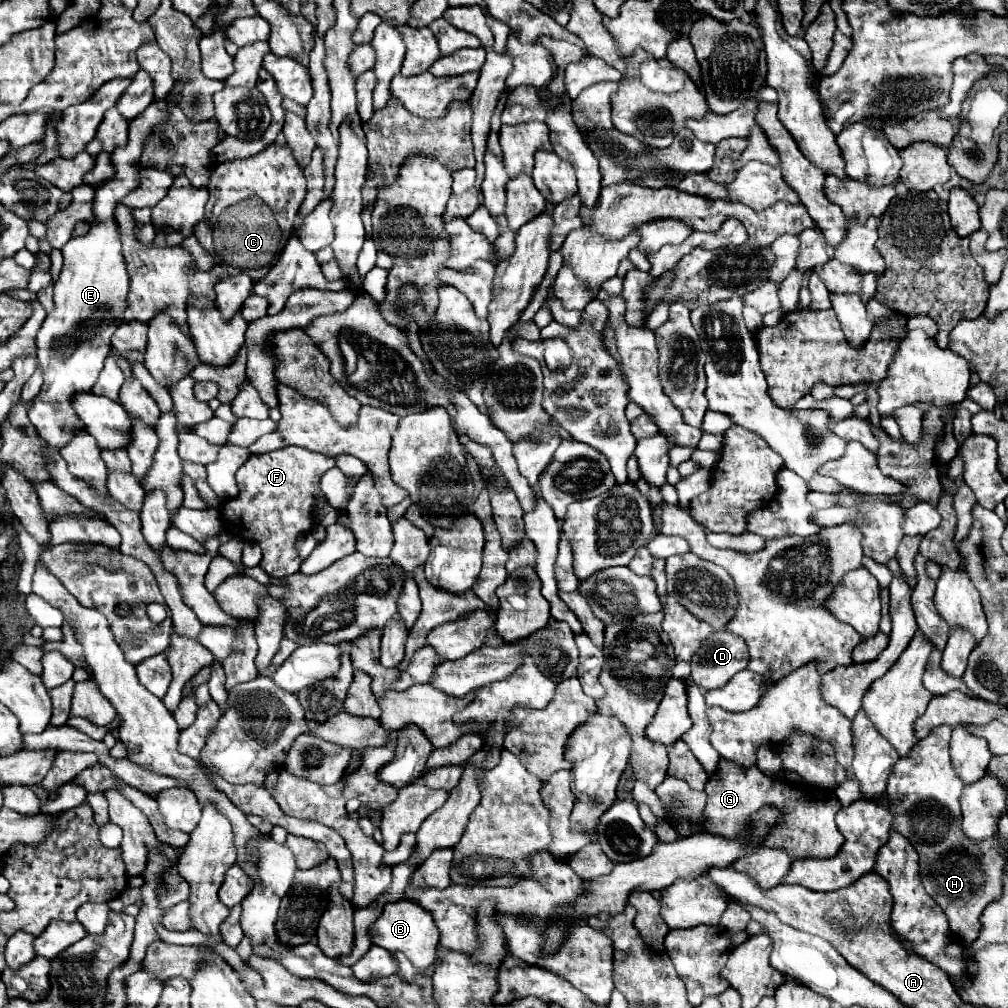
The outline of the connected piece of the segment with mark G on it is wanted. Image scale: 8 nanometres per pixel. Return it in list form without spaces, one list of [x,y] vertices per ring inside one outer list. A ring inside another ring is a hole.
[[[722,759],[706,783],[706,795],[706,829],[726,839],[744,839],[744,833],[752,831],[752,815],[764,807],[776,807],[782,813],[780,823],[766,833],[762,845],[782,847],[790,853],[792,859],[806,859],[832,857],[844,843],[844,837],[834,823],[834,815],[840,809],[840,803],[830,791],[822,793],[820,789],[764,775],[758,767],[746,769]]]

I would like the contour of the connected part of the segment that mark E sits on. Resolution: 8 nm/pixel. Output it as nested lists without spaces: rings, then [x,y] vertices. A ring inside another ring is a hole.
[[[180,79],[172,93],[166,99],[166,109],[162,111],[158,103],[150,103],[144,113],[130,121],[128,143],[114,149],[112,165],[114,179],[108,179],[94,187],[94,219],[88,221],[88,231],[84,235],[72,237],[64,247],[64,265],[60,277],[54,285],[54,309],[46,315],[38,335],[38,365],[44,373],[44,385],[38,397],[32,399],[28,409],[30,423],[36,427],[38,435],[52,447],[60,449],[70,441],[76,429],[82,429],[82,421],[76,417],[70,407],[70,397],[78,391],[90,391],[98,379],[98,373],[104,365],[106,355],[110,353],[110,337],[122,321],[122,311],[126,307],[126,297],[130,291],[130,275],[122,257],[120,227],[114,219],[114,209],[120,205],[126,193],[132,193],[138,187],[140,171],[144,169],[138,161],[142,159],[146,141],[158,125],[164,125],[170,119],[170,113],[178,101],[178,89],[186,85],[186,79]]]

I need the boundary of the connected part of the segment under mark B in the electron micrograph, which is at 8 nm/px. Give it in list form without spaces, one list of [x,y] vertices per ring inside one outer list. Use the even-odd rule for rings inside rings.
[[[404,899],[398,903],[386,903],[382,909],[382,915],[370,927],[370,935],[372,935],[374,945],[384,947],[390,953],[402,951],[412,961],[412,965],[418,969],[424,969],[436,961],[440,933],[432,921],[432,915],[414,901]]]

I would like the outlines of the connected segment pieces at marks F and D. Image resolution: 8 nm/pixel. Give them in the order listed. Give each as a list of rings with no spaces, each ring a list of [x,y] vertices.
[[[288,446],[264,455],[250,455],[236,471],[240,493],[220,505],[224,531],[242,541],[254,541],[262,547],[260,567],[276,579],[284,579],[300,569],[302,559],[296,551],[300,535],[312,529],[312,511],[318,501],[320,477],[334,467],[334,457]]]
[[[726,631],[712,633],[702,649],[694,653],[692,665],[692,681],[704,689],[724,687],[738,671],[742,671],[748,663],[748,651],[742,637],[736,637]]]

